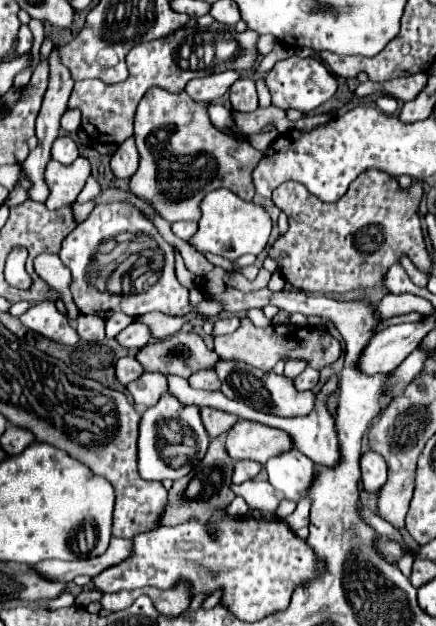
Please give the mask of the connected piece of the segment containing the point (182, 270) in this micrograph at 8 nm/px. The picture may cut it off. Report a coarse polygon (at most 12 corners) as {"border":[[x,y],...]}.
{"border":[[175,247],[175,272],[180,284],[196,289],[201,277],[186,269]]}

